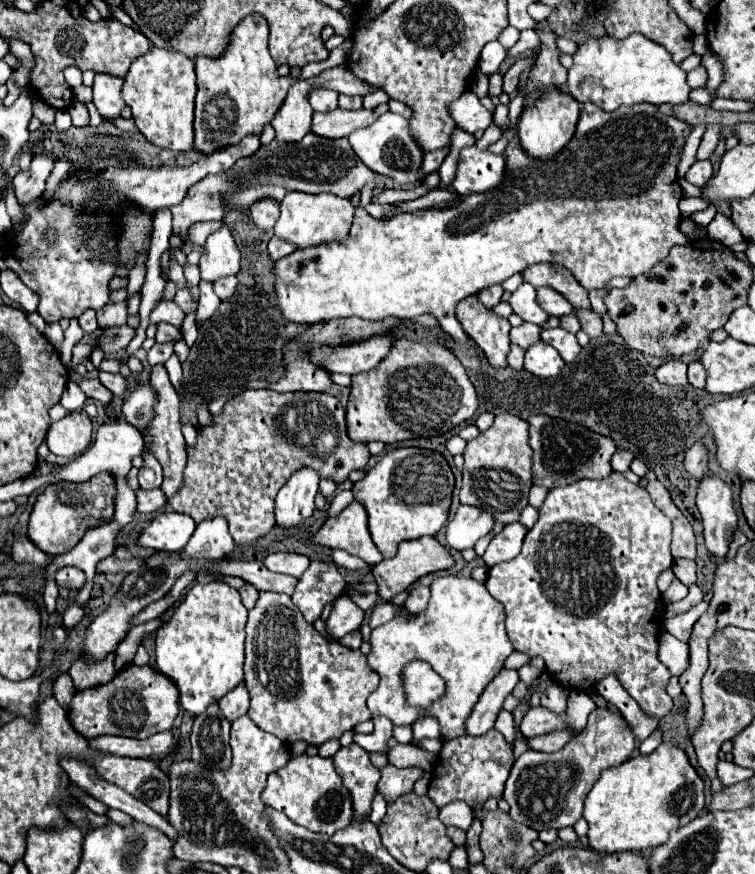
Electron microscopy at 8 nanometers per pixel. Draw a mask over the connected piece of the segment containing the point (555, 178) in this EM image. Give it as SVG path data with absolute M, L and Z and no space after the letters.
M584 104L582 112L580 112L580 122L574 134L574 140L570 140L570 144L564 148L564 152L560 152L560 156L556 156L554 160L546 160L546 164L542 164L540 160L530 160L530 156L526 156L526 152L522 152L522 146L518 144L518 138L512 138L508 148L506 148L506 160L508 160L508 168L510 172L506 172L506 184L502 184L502 188L498 188L498 192L486 192L486 196L464 196L458 204L446 208L446 210L418 210L412 214L398 214L390 220L380 220L380 218L372 218L366 212L366 204L370 204L372 200L372 191L376 187L375 182L369 182L361 190L360 204L356 206L356 218L350 230L350 238L346 240L346 244L322 244L318 248L306 248L306 250L294 250L290 256L278 260L276 264L276 310L280 312L280 316L286 322L294 322L294 324L316 324L316 322L326 322L332 318L346 318L346 316L358 316L358 318L366 318L366 320L384 320L386 316L396 316L396 318L416 318L424 312L434 314L440 320L440 326L460 344L470 346L478 360L482 364L486 364L486 354L482 352L482 348L478 348L478 344L464 332L462 324L456 318L456 306L458 302L462 302L468 296L478 294L480 290L494 286L494 284L502 284L506 278L510 278L516 272L522 272L524 268L538 264L538 262L550 262L550 264L560 264L564 268L568 268L576 280L586 288L602 288L604 284L608 284L608 280L616 278L616 276L638 276L646 270L650 270L656 262L664 260L670 252L672 246L676 244L688 244L688 236L680 232L678 224L680 224L680 208L678 202L682 198L682 188L678 184L678 174L676 174L676 166L680 160L680 150L686 142L690 134L690 126L686 126L686 122L674 118L674 116L666 116L662 114L654 104L632 104L632 106L620 106L614 112L602 112L598 106L594 104Z

